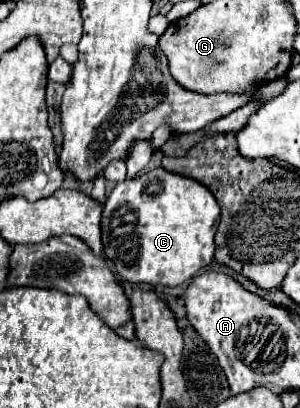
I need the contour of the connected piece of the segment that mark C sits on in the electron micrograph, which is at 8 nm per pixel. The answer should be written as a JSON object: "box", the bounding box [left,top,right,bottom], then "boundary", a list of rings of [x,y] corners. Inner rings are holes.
{"box":[101,168,221,286],"boundary":[[[153,168],[145,174],[119,182],[109,194],[101,218],[105,258],[113,264],[113,270],[127,282],[151,284],[151,286],[183,284],[213,260],[215,252],[213,236],[219,216],[221,216],[219,204],[207,186],[187,176],[169,172],[165,168]]]}

